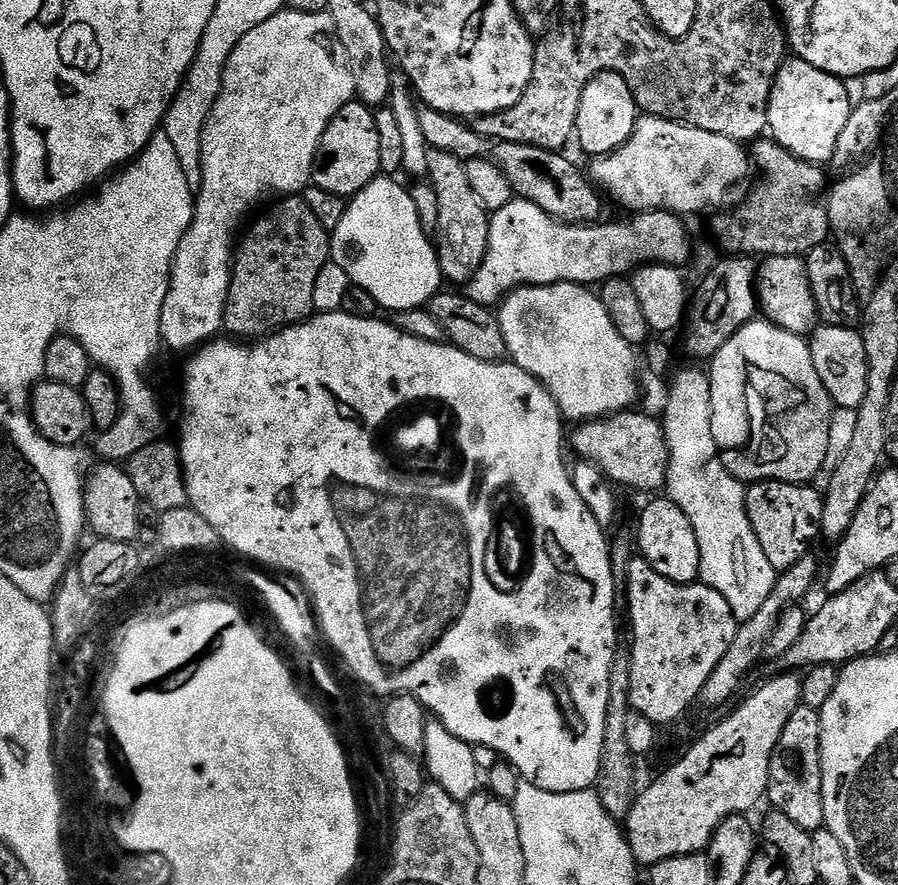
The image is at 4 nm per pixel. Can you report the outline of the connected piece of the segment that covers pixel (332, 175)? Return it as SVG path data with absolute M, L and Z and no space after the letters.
M359 102L342 106L322 134L316 160L312 164L311 183L335 196L351 198L379 175L379 136L375 111Z

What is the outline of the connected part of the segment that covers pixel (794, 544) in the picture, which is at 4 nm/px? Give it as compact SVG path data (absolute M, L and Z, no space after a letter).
M758 480L747 485L744 501L750 526L762 546L762 554L777 572L790 570L794 562L813 551L812 543L821 539L820 523L824 497L808 484L787 484L781 480Z

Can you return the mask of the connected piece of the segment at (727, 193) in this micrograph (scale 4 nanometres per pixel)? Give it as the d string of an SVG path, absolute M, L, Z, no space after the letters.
M644 114L637 119L636 129L622 147L614 150L609 156L595 157L591 164L590 179L593 185L601 193L604 191L614 203L629 208L630 213L662 210L675 213L681 218L688 218L695 212L711 213L713 210L727 209L733 203L731 200L736 187L748 176L750 156L741 141L691 128L679 120L667 120L661 116Z

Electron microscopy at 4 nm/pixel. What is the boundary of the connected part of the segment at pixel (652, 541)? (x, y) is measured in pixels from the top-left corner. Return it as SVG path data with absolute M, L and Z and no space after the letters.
M660 498L649 499L652 501L640 512L640 525L636 528L636 536L634 535L639 555L654 570L658 570L662 578L675 584L695 584L700 580L700 551L694 526L690 526L690 518L682 514L674 501L656 499Z

